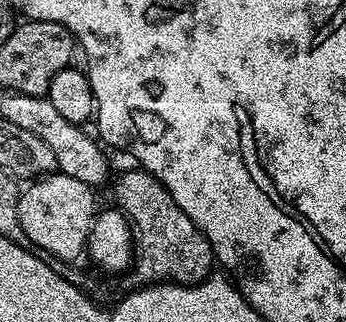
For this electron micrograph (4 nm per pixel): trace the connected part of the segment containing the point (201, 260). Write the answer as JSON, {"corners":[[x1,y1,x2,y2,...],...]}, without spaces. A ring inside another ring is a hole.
{"corners":[[135,170,135,172,126,172,118,181,115,179,114,200,115,205,120,206,121,211,125,213,133,233,133,260,132,271,134,270,135,285,145,286,147,284,199,284,211,275,216,261,214,251,210,249,210,243,204,233,195,226,192,218,176,206,172,194,168,194,165,186,159,182,152,174]]}

